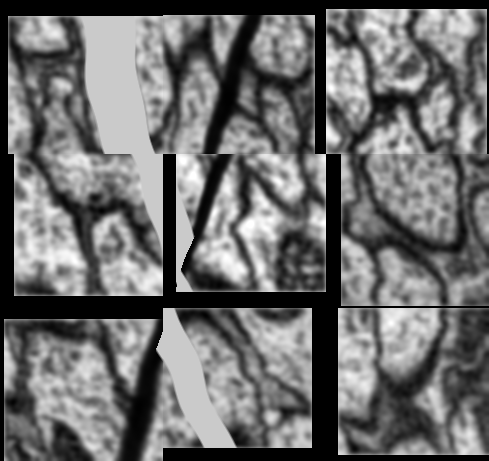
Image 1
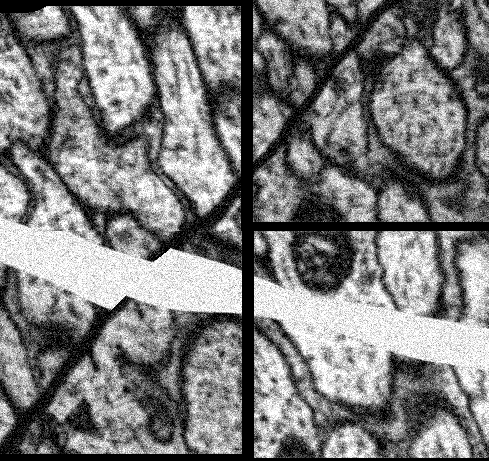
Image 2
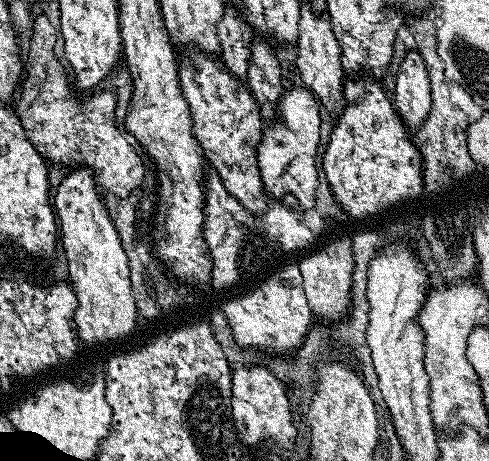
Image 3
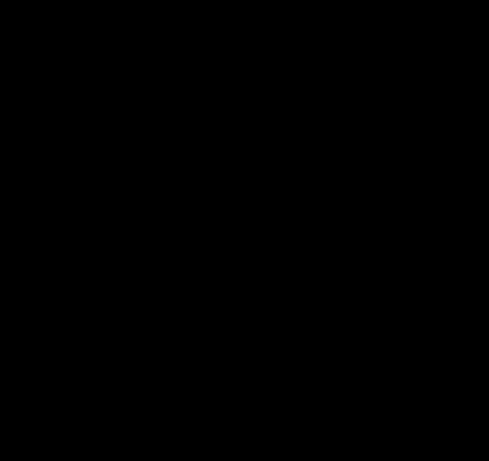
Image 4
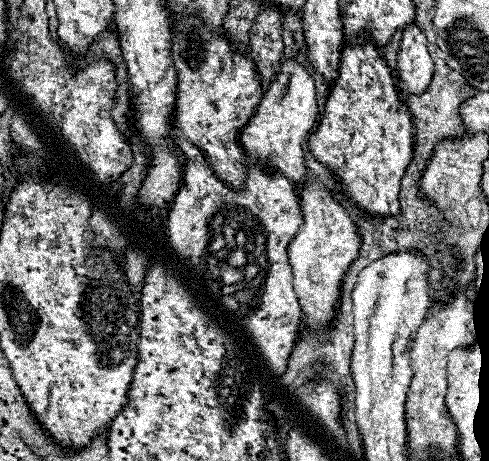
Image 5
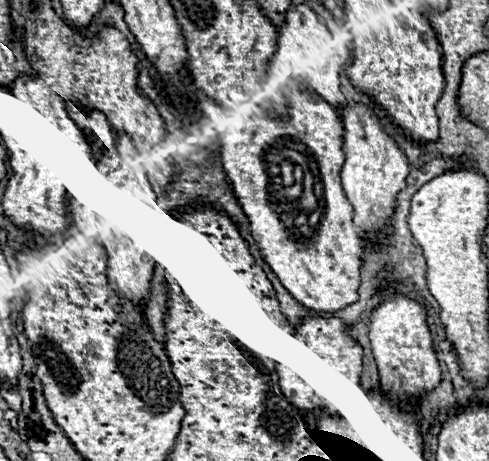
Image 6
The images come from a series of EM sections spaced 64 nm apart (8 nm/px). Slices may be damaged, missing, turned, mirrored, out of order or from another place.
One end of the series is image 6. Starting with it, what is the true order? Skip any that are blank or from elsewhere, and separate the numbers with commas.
6, 5, 3, 2, 1

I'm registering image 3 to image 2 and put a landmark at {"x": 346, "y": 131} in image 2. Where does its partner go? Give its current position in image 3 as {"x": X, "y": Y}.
{"x": 295, "y": 178}

